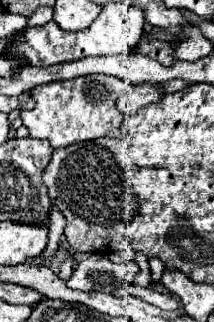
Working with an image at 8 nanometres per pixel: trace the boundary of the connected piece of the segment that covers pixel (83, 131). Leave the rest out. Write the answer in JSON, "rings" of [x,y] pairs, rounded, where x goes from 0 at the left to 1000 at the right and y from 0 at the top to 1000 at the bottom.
{"rings":[[[402,233],[327,252],[178,264],[140,283],[168,314],[159,339],[103,339],[93,363],[140,407],[140,425],[224,432],[252,463],[458,425],[561,425],[551,394],[570,388],[579,363],[561,339],[542,339],[542,301],[561,301],[561,289],[579,289],[598,270],[607,264],[579,245],[514,233]]]}

